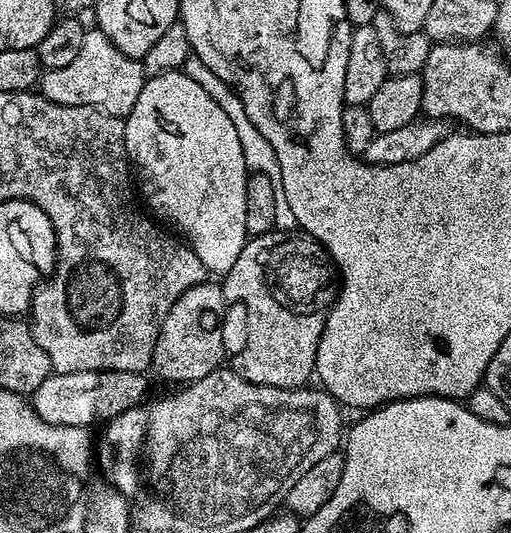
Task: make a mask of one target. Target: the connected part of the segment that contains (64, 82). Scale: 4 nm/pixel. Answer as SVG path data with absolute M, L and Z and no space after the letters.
M89 27L85 30L83 51L79 51L78 57L68 67L44 70L39 92L51 99L51 103L67 107L91 105L100 107L112 117L124 119L129 116L131 107L135 107L135 99L139 99L139 91L143 91L146 80L144 64L138 58L123 55L123 51L119 51L101 29Z

